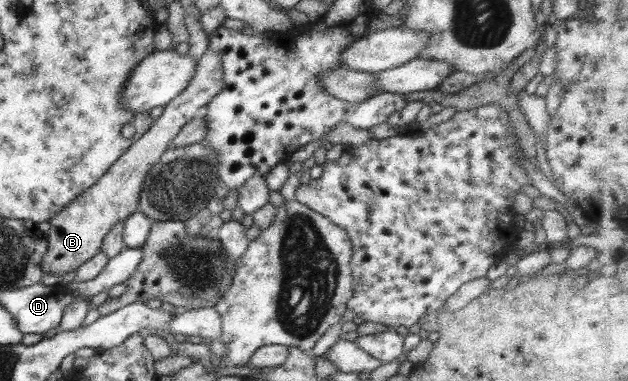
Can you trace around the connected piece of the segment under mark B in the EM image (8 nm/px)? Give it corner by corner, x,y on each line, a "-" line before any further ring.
206,50
200,60
196,61
195,73
189,85
177,97
169,100
169,103
163,107
161,116
150,124
147,132
117,157
116,162
97,180
96,184
75,196
69,204
48,220
50,227
45,235
47,250
41,261
44,273
62,275
73,272
80,264
100,251
103,238
113,226
124,221
137,210
141,183
147,171
158,162
181,127
186,122
196,119
207,103
221,91
223,85
221,77
223,77
221,60
215,52

